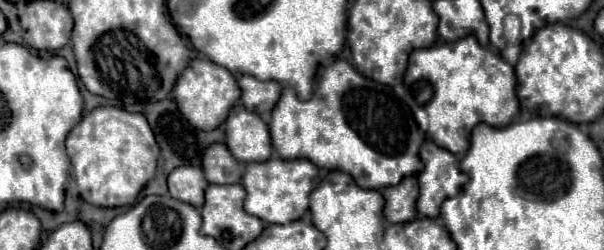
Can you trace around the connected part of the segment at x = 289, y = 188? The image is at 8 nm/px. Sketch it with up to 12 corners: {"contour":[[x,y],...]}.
{"contour":[[309,160],[249,162],[245,212],[299,220],[317,186]]}

